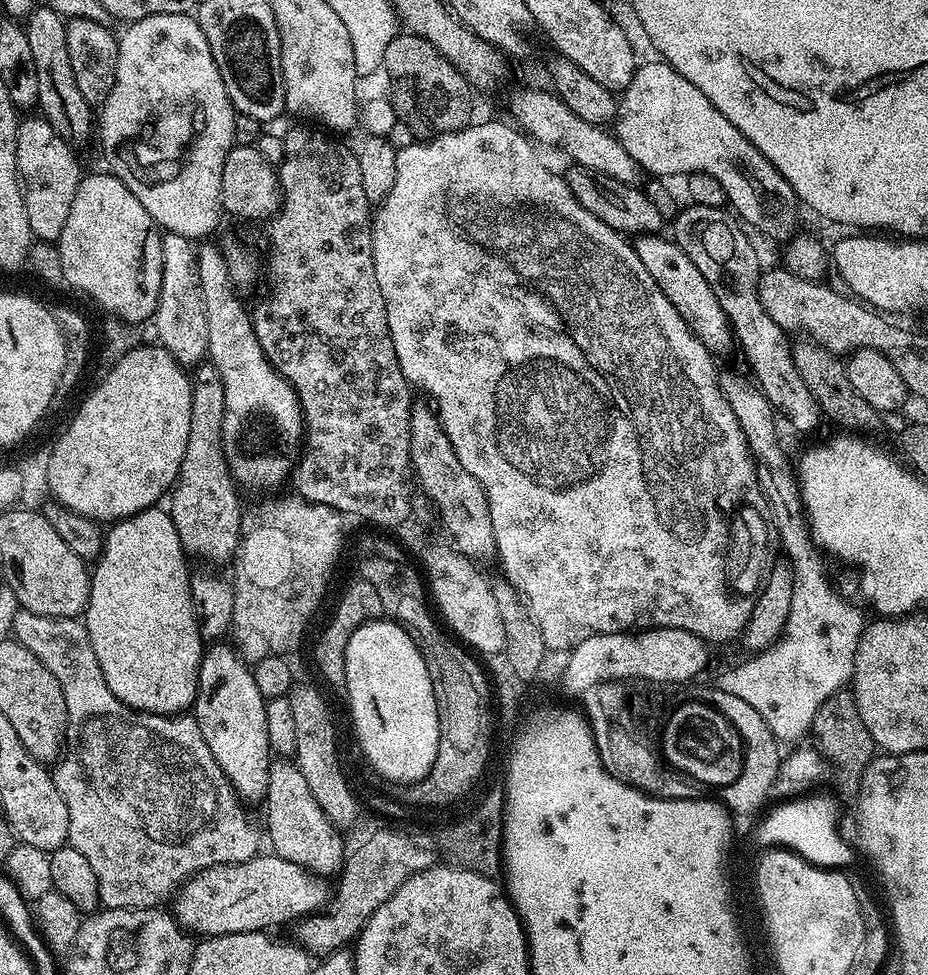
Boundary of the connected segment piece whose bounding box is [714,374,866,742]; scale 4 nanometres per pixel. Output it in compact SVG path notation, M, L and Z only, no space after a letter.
M721 375L720 389L726 402L730 402L730 410L734 410L734 418L738 418L738 426L742 426L752 462L756 465L759 495L764 495L768 503L767 515L771 527L774 532L776 528L779 547L780 544L784 547L783 555L792 564L794 599L790 602L790 618L786 620L784 635L771 648L750 658L752 660L746 664L726 669L714 684L726 690L726 694L746 698L746 702L750 702L750 706L762 714L766 726L770 726L777 740L796 742L803 732L811 729L814 714L818 714L822 702L851 681L866 619L855 603L848 603L839 597L830 576L828 580L824 573L825 557L809 533L797 475L793 467L791 470L788 466L788 456L776 433L777 413L760 387L747 375L744 376Z

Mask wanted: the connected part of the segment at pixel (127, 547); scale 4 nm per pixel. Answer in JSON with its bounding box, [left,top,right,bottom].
[82,506,206,716]

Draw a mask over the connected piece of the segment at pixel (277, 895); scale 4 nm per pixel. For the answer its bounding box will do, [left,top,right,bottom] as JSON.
[174,854,330,938]

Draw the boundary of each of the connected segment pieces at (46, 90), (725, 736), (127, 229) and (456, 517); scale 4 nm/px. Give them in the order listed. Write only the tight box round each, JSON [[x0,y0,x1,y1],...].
[[26,6,94,142],[661,702,743,788],[58,171,162,323],[410,403,495,562]]

